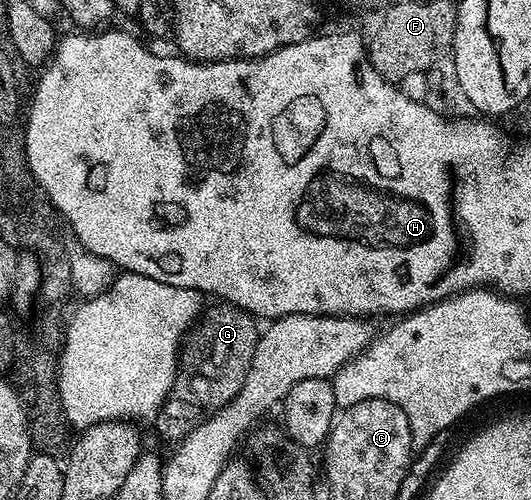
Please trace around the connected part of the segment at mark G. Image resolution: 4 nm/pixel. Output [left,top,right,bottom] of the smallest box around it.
[157,302,261,442]

